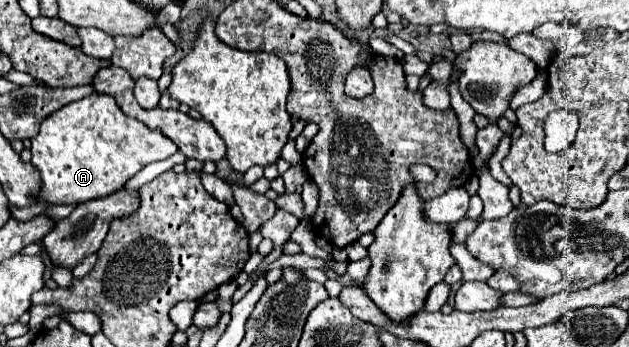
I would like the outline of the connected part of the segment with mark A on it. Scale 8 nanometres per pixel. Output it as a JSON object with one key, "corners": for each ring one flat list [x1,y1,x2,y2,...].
{"corners":[[91,93,85,99,61,107,41,121,39,135,31,139,31,163,43,179,39,197,55,205,107,197,119,191,147,163,167,159,177,151,175,143,165,139,161,131,127,119,117,107,117,101,105,93]]}

